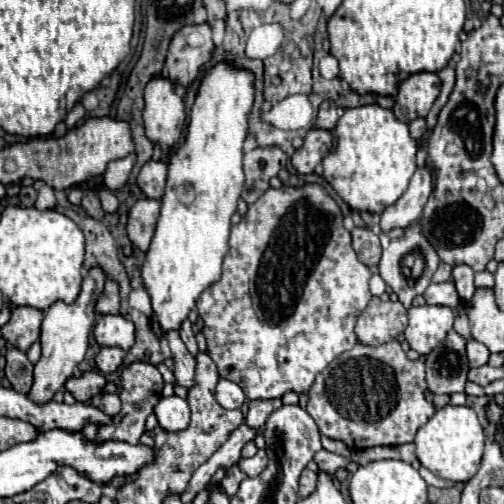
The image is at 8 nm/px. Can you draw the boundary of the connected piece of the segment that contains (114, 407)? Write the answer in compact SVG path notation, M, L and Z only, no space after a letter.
M105 393L105 395L101 395L97 399L97 407L113 417L113 415L117 415L121 411L121 399L119 399L117 393Z

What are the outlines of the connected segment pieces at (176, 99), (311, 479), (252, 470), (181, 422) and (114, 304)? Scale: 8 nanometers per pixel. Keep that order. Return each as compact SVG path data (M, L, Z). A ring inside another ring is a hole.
M157 75L147 83L143 121L147 137L161 143L165 153L179 141L185 127L185 105L169 77Z
M305 469L299 477L299 497L309 497L317 487L317 473Z
M259 449L253 457L241 459L241 461L237 463L237 467L239 467L247 477L257 477L257 475L265 469L265 465L267 465L267 453L265 453L263 449Z
M177 395L161 397L161 401L155 405L155 417L167 433L185 429L189 425L189 415L191 411L189 411L187 401Z
M107 279L105 283L105 291L101 293L101 297L97 299L95 311L99 315L107 315L107 313L119 313L119 305L121 305L121 297L119 297L119 285L113 279Z

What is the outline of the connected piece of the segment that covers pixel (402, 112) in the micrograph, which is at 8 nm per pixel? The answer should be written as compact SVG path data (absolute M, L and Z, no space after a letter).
M413 73L409 75L395 95L393 113L399 121L411 123L417 117L425 117L441 91L441 79L437 73Z

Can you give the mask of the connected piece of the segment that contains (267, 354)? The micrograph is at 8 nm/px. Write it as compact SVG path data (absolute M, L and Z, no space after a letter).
M305 183L299 187L283 185L281 189L267 189L253 205L249 205L249 211L243 215L241 223L231 227L229 253L225 255L225 261L223 261L221 279L215 285L209 285L209 289L205 289L201 293L201 297L197 299L197 311L203 317L201 333L207 339L207 353L217 363L219 375L237 383L243 389L243 393L247 395L247 399L251 399L251 401L283 397L283 393L287 393L287 391L307 393L307 389L315 381L315 375L321 373L335 357L339 357L343 351L349 351L357 343L357 337L353 331L355 321L373 297L369 291L369 279L371 279L371 271L365 263L361 263L357 259L357 255L351 247L351 233L343 227L343 213L339 209L339 205L335 203L335 199L325 191L325 187L321 187L317 183Z

